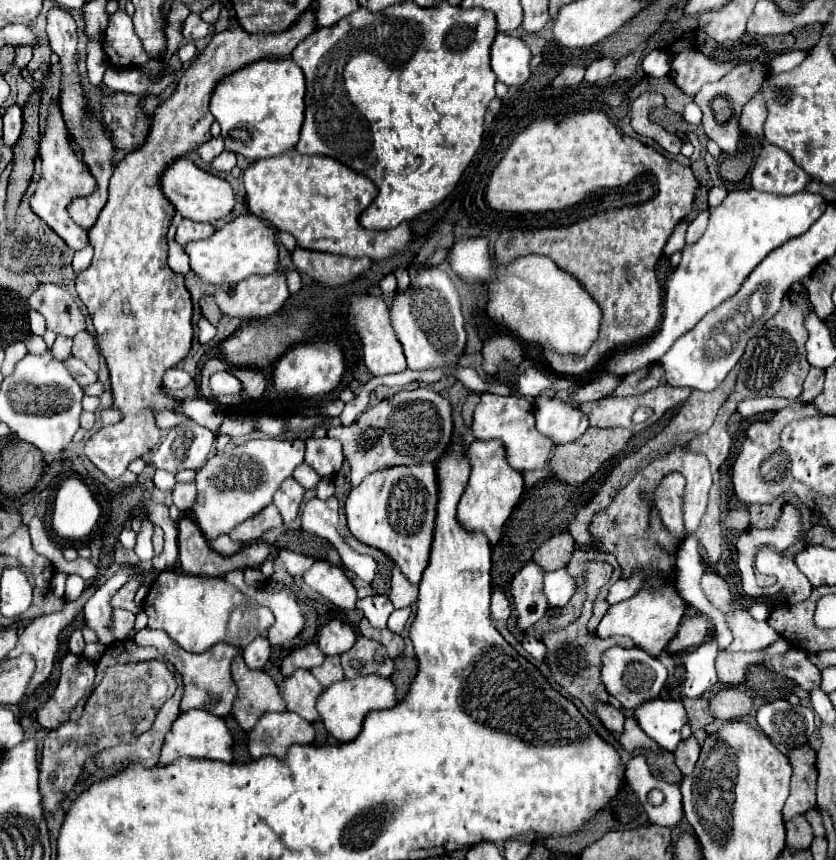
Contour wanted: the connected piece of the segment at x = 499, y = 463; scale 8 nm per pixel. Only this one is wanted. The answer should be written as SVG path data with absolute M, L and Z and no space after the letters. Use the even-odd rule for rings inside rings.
M473 441L467 449L467 459L471 463L471 475L459 501L457 521L461 527L467 527L469 533L485 533L489 543L495 545L503 533L503 525L511 517L523 493L523 477L519 471L509 467L499 441Z

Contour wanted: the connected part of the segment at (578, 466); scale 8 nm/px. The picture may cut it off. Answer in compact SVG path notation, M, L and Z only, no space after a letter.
M589 427L581 439L577 439L571 445L559 445L555 447L555 453L549 461L551 471L565 483L571 485L581 485L585 483L593 473L597 473L601 469L601 465L605 461L609 461L611 457L619 455L625 445L631 439L631 431L629 429L621 429L621 427L605 427L605 429L597 429L597 427Z

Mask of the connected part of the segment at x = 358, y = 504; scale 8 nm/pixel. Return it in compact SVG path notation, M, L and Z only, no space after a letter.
M433 465L389 467L367 475L361 485L351 489L345 503L347 525L355 539L383 551L393 559L411 585L419 585L421 573L429 563L437 501L439 479Z

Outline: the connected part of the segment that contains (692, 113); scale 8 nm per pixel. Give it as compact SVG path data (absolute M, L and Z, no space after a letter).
M687 103L685 105L685 111L683 111L683 119L687 121L687 123L691 123L691 125L695 125L695 127L699 127L701 125L701 121L703 121L703 111L699 109L699 105L697 103Z

